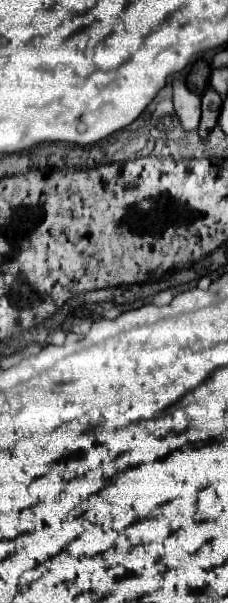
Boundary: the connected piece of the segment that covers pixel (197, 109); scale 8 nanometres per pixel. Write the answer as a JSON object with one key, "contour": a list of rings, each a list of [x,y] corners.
{"contour":[[[173,80],[173,104],[185,130],[195,130],[201,116],[201,96],[185,86],[181,80]]]}

